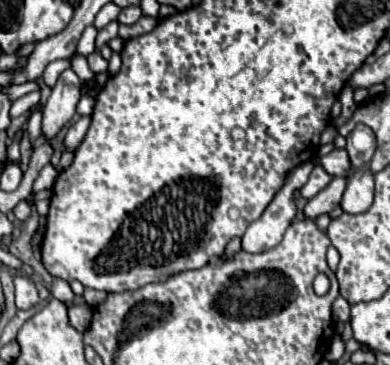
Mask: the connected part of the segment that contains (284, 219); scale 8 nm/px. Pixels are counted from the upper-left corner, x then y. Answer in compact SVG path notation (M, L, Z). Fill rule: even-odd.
M306 161L290 171L290 177L286 177L286 185L282 185L282 189L274 195L274 201L270 201L262 217L246 229L242 237L244 251L262 253L282 241L284 231L290 227L296 215L294 191L300 189L308 181L308 175L312 169L314 169L312 161Z

